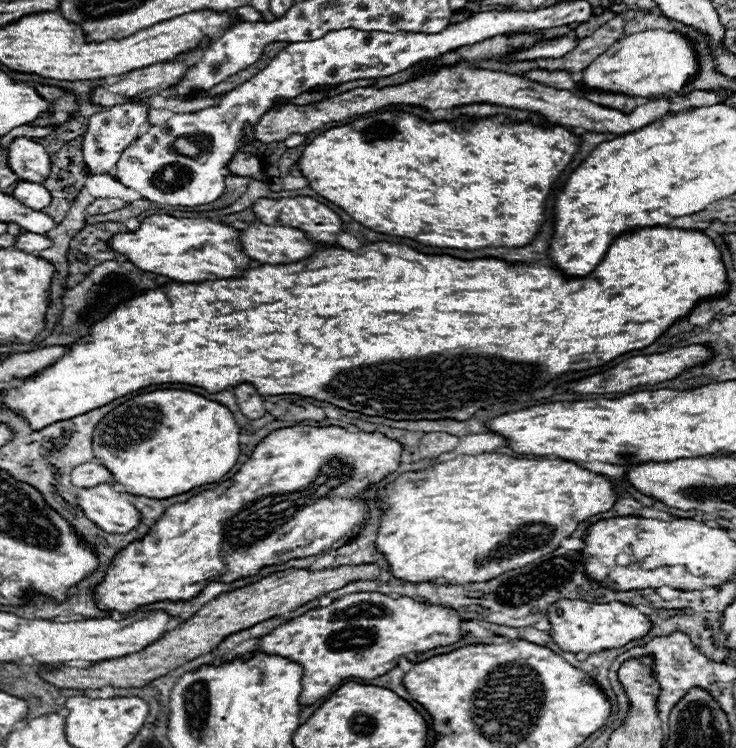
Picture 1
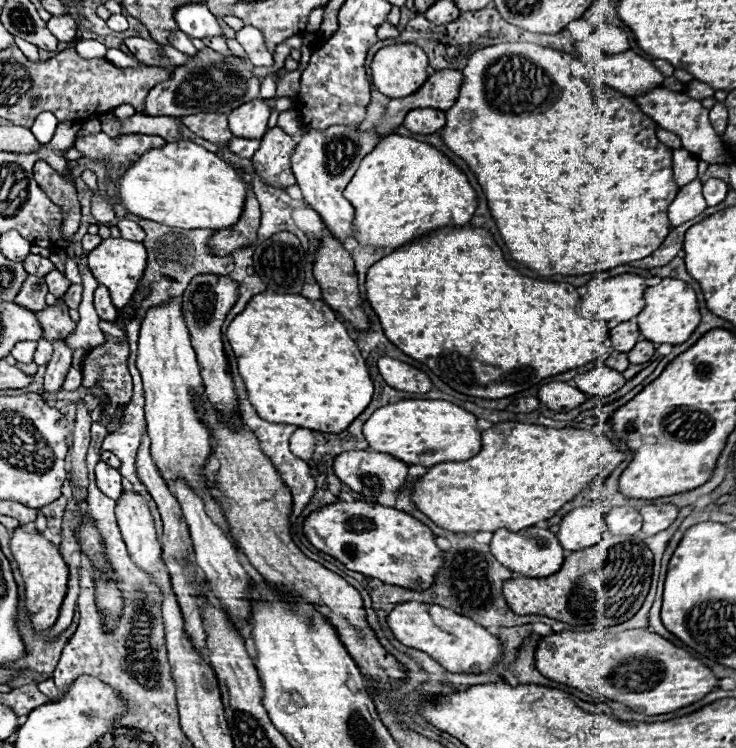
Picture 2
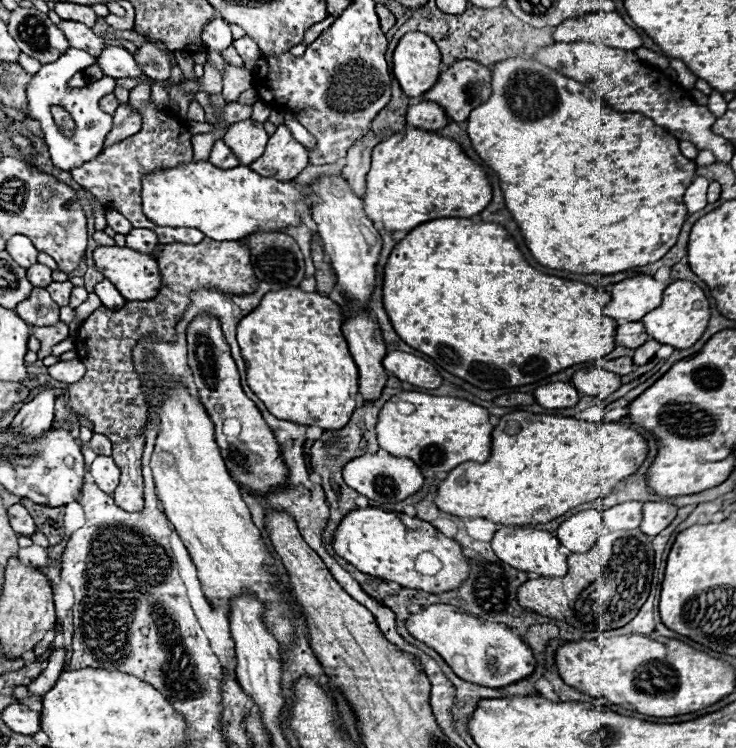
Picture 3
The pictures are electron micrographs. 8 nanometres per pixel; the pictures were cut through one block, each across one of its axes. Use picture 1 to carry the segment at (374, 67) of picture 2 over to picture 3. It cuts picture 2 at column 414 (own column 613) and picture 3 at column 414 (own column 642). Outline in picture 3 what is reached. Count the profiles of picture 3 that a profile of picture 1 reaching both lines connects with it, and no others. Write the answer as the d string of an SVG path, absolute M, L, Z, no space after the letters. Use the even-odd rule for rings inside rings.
M408 32L394 50L394 76L406 96L418 98L440 76L440 48L422 32Z

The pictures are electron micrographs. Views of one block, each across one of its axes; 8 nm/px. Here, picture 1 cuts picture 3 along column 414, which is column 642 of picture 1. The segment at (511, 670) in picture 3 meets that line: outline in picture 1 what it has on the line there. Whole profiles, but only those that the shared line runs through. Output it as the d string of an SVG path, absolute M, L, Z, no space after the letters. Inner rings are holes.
M558 600L556 604L550 604L548 620L552 624L550 636L556 640L556 644L574 654L596 654L610 648L620 648L632 640L646 636L652 630L652 622L648 620L648 616L644 616L638 608L622 602L592 604L582 600Z

